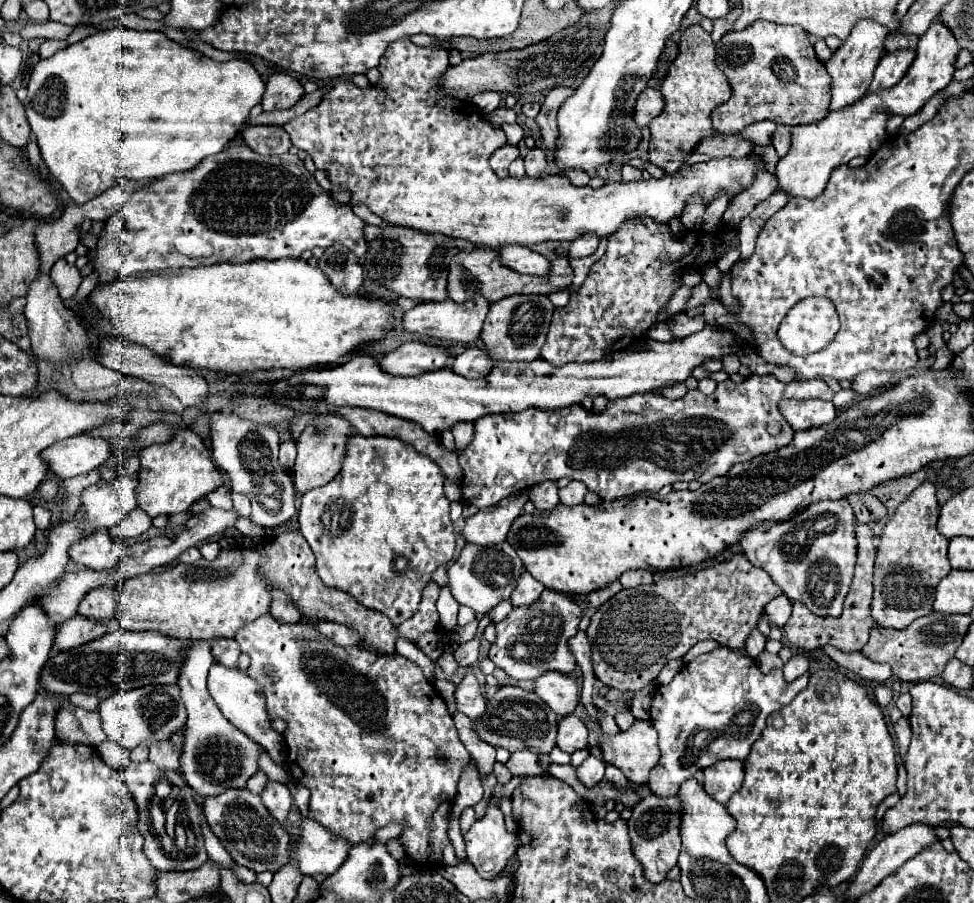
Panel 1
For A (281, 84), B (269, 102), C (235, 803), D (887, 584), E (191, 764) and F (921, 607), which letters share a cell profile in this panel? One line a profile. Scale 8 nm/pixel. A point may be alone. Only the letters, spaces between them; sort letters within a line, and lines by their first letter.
A B
C
D F
E

